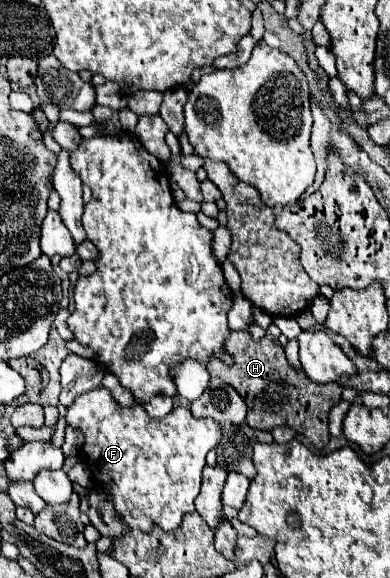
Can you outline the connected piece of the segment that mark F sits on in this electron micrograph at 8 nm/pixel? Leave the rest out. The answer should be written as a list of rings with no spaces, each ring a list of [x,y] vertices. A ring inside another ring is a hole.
[[[103,386],[79,394],[67,408],[65,422],[83,432],[85,442],[81,446],[81,456],[87,468],[91,470],[95,484],[107,496],[111,496],[113,508],[117,510],[121,520],[131,530],[141,530],[145,534],[149,534],[155,526],[159,526],[165,532],[175,532],[181,526],[181,518],[189,512],[195,512],[193,500],[199,494],[205,456],[219,444],[223,434],[221,426],[215,420],[195,418],[185,406],[175,406],[167,416],[163,416],[163,420],[161,418],[153,420],[149,418],[143,404],[133,402],[133,406],[123,408]]]

